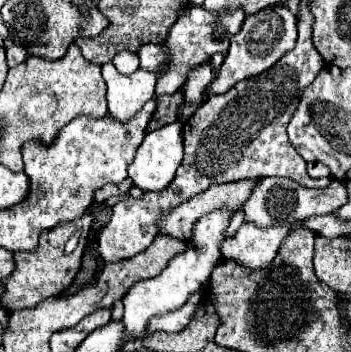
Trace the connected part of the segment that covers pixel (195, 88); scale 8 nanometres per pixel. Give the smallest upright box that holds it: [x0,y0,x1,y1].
[184,64,216,104]

